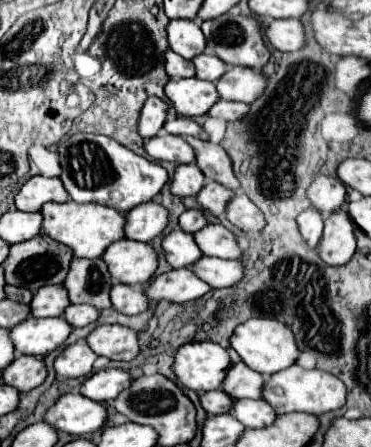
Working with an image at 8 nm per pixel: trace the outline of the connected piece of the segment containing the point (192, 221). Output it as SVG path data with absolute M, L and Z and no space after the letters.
M186 210L182 216L180 216L180 222L178 226L184 230L184 232L190 232L194 234L198 228L206 226L206 216L202 214L202 210Z

